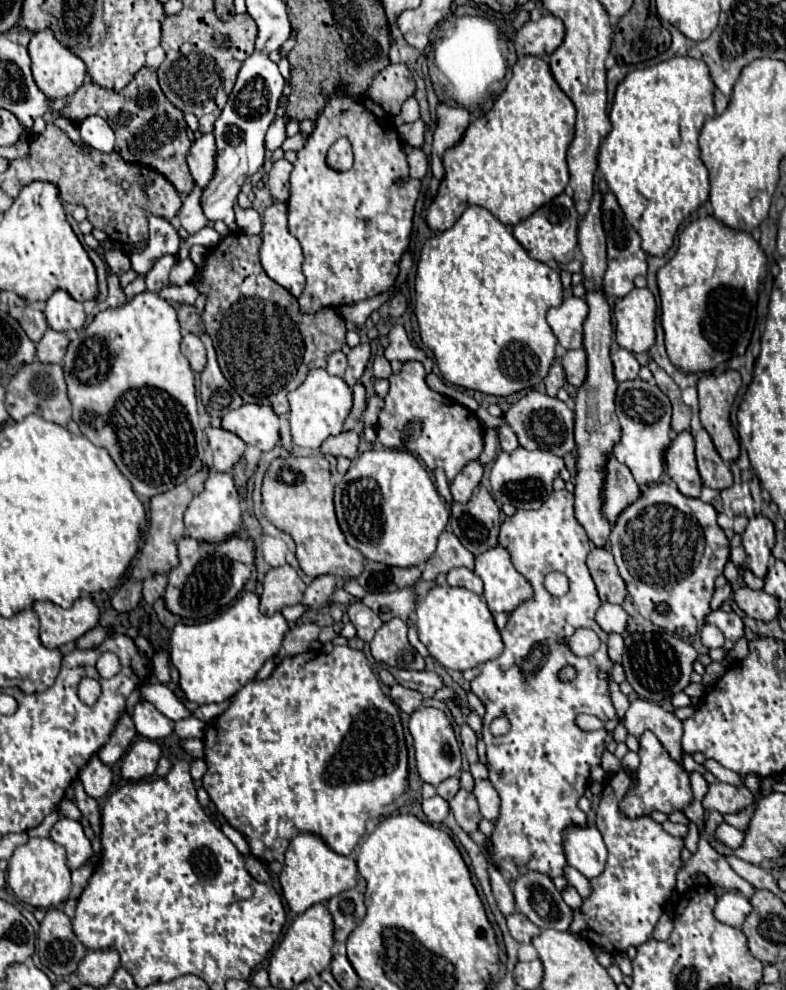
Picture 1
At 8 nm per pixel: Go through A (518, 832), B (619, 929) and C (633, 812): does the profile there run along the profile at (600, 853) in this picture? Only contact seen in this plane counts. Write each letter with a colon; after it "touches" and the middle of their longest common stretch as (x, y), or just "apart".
A: touches (563, 839)
B: touches (606, 849)
C: apart

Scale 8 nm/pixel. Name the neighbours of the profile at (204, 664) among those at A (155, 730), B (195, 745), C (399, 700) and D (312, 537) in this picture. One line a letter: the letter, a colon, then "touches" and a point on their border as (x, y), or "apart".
A: apart
B: apart
C: apart
D: apart

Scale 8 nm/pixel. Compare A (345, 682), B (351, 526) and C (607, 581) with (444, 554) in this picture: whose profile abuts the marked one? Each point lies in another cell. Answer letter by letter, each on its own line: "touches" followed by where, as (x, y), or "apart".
A: apart
B: touches (434, 550)
C: apart

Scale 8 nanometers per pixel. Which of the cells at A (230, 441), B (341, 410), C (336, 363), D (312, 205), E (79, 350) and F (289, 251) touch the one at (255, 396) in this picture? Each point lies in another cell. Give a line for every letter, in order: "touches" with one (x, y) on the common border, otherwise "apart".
A: apart
B: touches (300, 384)
C: touches (330, 355)
D: touches (315, 311)
E: touches (176, 313)
F: touches (268, 275)

